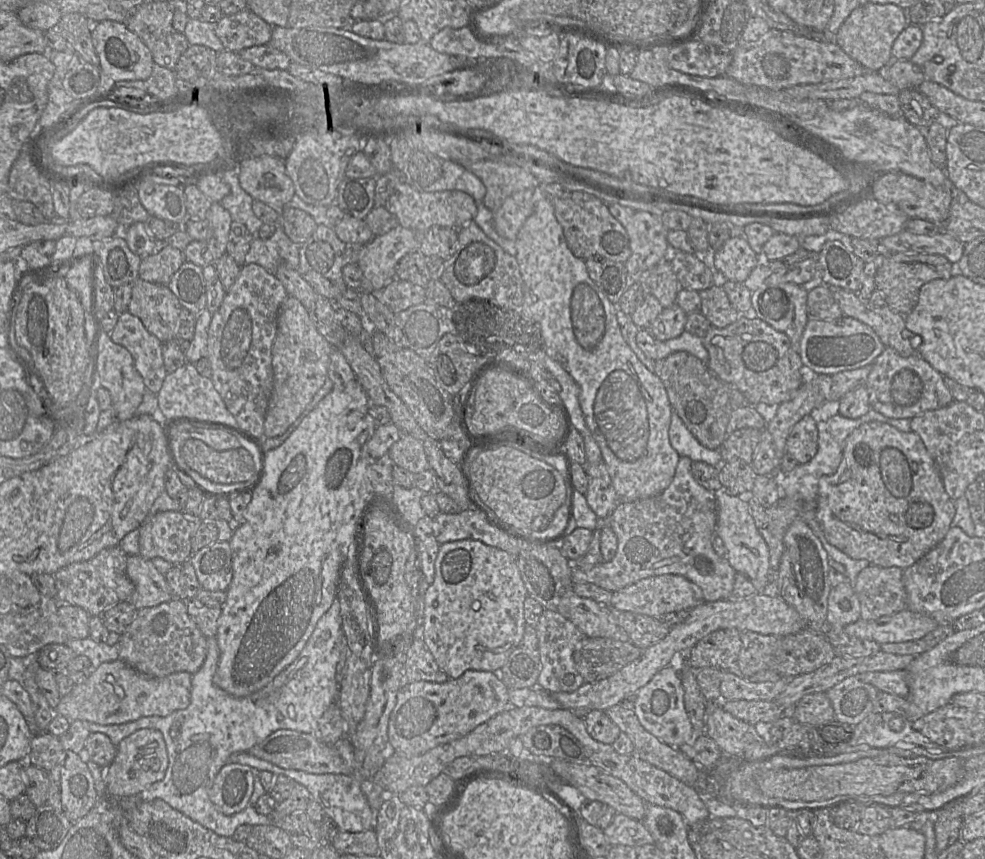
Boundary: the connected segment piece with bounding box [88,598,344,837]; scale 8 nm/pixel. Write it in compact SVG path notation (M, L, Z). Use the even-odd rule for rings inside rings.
M336 598L328 611L317 622L312 635L294 662L261 690L252 695L237 698L228 694L214 683L214 675L220 658L220 649L216 636L208 637L207 655L201 668L192 674L190 703L186 708L176 710L167 716L141 717L124 724L100 725L89 722L88 729L90 733L100 732L107 735L116 747L122 739L139 729L157 729L162 733L168 755L168 767L164 777L148 786L138 795L120 799L138 798L144 802L162 799L172 808L180 811L193 821L224 837L231 837L237 827L244 824L251 826L271 824L271 820L267 815L258 813L253 807L259 797L266 793L257 772L255 772L254 776L255 790L250 797L248 806L232 815L223 814L210 800L210 789L213 781L221 767L228 762L229 757L233 753L248 752L250 748L262 742L277 730L289 729L314 734L317 732L318 722L323 713L330 705L338 701L339 687L336 680L336 666L342 650L342 638L344 638L344 633L341 626L340 604Z

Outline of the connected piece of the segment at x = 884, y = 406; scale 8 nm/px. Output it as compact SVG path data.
M885 347L871 365L865 387L870 409L892 419L912 419L929 410L948 406L954 399L944 384L943 376L919 355L902 357L893 348Z

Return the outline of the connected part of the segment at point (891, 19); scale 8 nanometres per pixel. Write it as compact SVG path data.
M866 2L850 13L832 39L867 72L878 72L893 61L892 45L908 24L907 10L896 4Z

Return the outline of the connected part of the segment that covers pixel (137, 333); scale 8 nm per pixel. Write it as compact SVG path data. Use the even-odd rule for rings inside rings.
M128 311L119 315L109 336L114 343L130 352L146 389L157 395L168 374L162 356L163 343L146 330L138 317Z

